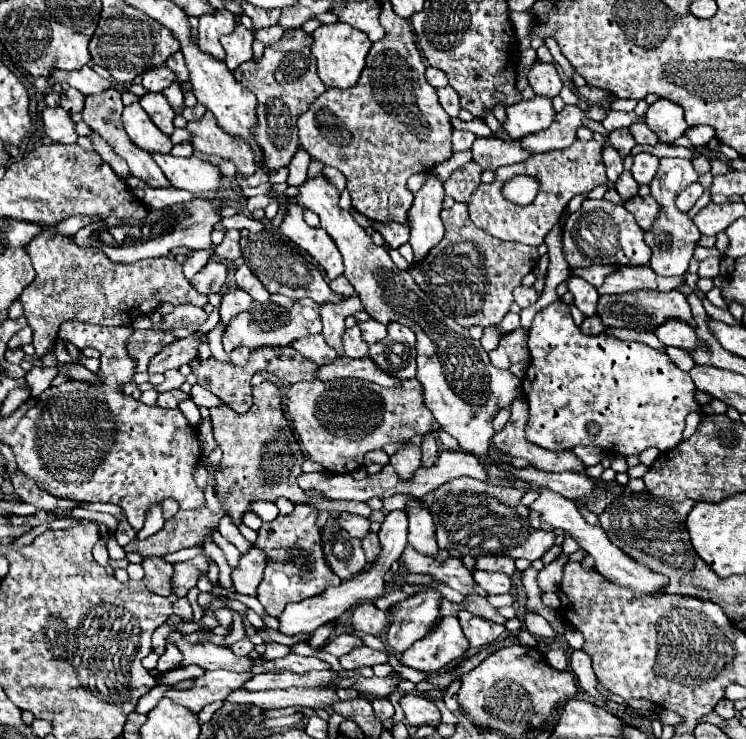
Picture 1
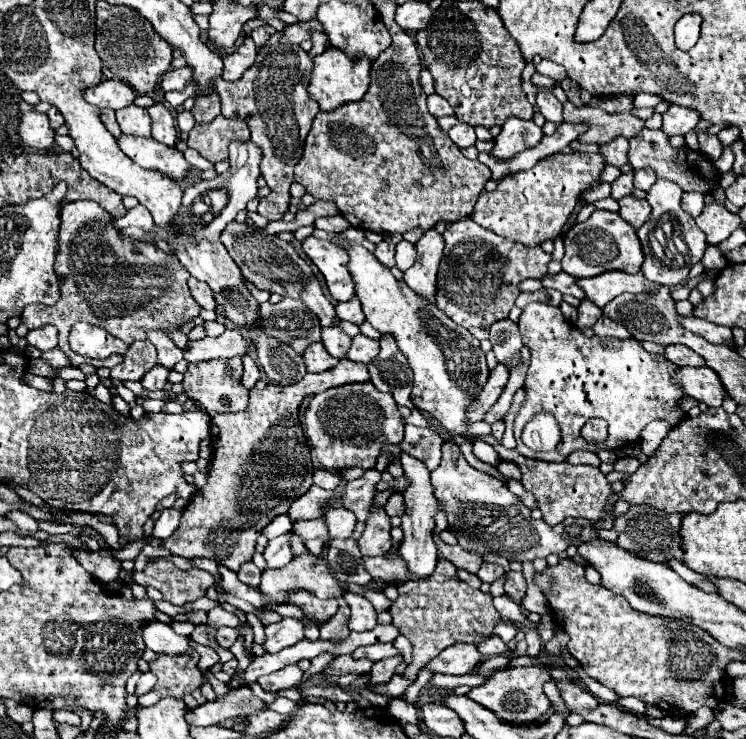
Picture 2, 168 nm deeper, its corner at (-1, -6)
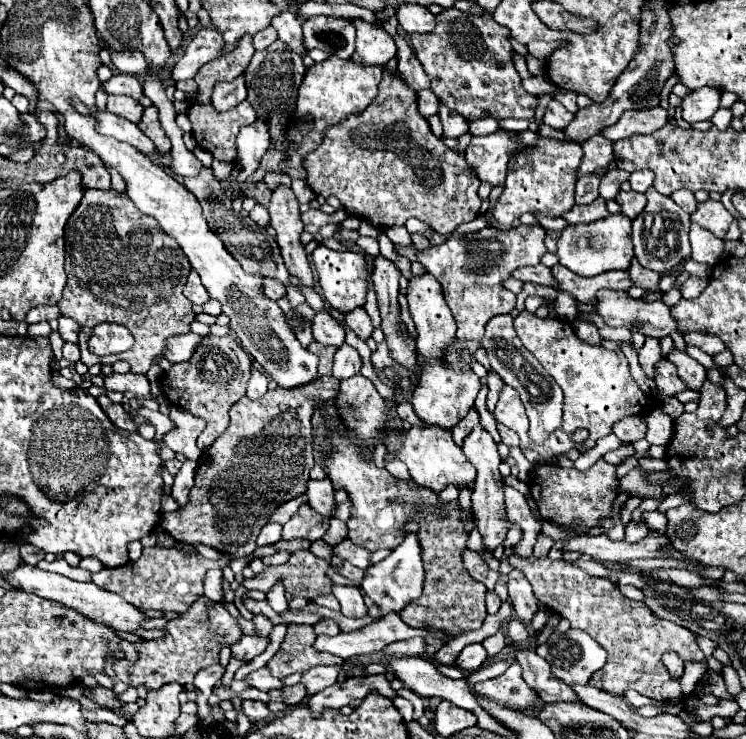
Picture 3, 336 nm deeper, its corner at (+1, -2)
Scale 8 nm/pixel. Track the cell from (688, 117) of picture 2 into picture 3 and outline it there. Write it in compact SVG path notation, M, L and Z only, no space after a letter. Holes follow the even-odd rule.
M701 88L687 94L681 102L683 120L689 124L699 122L699 120L711 120L711 116L719 108L719 98L721 98L721 92L713 88Z

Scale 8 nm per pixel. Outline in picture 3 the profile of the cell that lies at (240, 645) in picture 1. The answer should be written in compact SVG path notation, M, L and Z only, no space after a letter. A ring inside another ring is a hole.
M221 664L209 666L209 668L201 670L201 672L195 676L195 688L197 688L201 694L209 696L209 694L211 694L211 690L215 688L217 680L219 680L223 674L225 674L225 668L223 668Z

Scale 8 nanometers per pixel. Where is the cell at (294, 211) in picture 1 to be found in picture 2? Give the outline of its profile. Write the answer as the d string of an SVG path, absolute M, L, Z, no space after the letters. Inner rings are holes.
M309 236L303 242L303 250L325 276L333 300L347 302L351 296L355 296L355 284L347 270L347 252L343 252L343 248L335 248L335 244L329 240L317 240L315 236Z

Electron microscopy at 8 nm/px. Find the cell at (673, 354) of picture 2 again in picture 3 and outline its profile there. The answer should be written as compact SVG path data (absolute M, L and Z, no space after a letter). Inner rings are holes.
M673 348L667 358L677 366L679 376L681 376L681 380L685 380L685 384L689 384L689 390L699 390L701 388L701 384L707 378L707 368L705 366L701 366L695 358L691 358L687 352L683 352L679 348Z

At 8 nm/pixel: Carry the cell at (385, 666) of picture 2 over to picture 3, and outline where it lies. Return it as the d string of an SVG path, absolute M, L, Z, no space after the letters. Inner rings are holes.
M383 674L375 676L351 676L345 682L337 682L313 696L307 696L307 704L313 710L313 716L319 716L323 708L341 708L351 704L353 700L363 700L371 692L379 692L381 696L393 700L397 692L389 686L389 680Z

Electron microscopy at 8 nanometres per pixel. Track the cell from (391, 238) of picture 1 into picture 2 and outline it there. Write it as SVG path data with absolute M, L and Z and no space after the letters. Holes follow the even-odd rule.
M393 234L391 240L383 240L377 250L375 250L375 258L387 266L387 268L393 268L395 266L395 244L401 240L403 236L401 234Z

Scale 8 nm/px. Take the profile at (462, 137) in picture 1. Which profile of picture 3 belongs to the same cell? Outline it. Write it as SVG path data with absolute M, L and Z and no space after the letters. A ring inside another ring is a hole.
M443 104L439 106L439 116L441 116L443 136L445 138L461 138L463 134L469 132L467 120L461 114L457 114L457 112L449 112Z

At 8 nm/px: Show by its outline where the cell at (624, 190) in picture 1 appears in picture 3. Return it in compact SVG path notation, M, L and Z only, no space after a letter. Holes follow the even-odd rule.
M617 168L617 170L609 170L609 172L603 176L603 180L601 180L599 196L605 198L605 200L615 198L617 192L619 192L619 188L621 188L621 184L623 184L625 180L629 180L629 172L619 170L619 168Z

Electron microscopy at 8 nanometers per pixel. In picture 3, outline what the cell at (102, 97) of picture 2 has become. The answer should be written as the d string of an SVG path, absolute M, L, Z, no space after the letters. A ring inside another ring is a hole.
M113 74L105 84L103 90L107 94L123 94L123 96L131 96L135 100L139 100L143 96L143 84L131 76L131 74Z

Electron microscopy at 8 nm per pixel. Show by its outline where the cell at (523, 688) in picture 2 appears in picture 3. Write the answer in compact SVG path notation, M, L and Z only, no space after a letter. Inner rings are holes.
M513 662L505 674L491 678L487 682L479 682L473 686L477 696L485 696L497 704L505 704L513 710L525 710L535 704L537 694L525 684L521 676L521 666Z

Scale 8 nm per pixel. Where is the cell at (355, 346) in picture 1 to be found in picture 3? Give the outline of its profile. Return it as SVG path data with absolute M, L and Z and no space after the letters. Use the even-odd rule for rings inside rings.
M317 312L313 318L313 336L323 346L341 346L345 342L345 330L329 312Z

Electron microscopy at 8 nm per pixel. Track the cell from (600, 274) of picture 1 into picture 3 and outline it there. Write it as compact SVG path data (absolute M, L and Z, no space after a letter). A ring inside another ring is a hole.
M537 264L537 266L525 266L517 272L513 272L515 278L523 280L523 282L535 282L535 284L543 284L543 286L557 286L557 280L551 274L551 268L547 268L545 264Z

